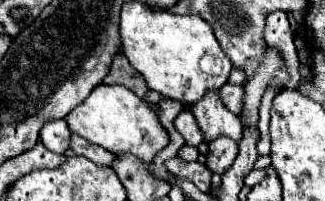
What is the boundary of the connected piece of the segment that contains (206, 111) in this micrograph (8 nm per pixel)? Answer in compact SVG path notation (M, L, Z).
M208 91L192 109L196 123L204 135L204 141L210 143L218 137L230 137L234 141L242 139L242 123L238 115L230 113L218 99L218 91Z

